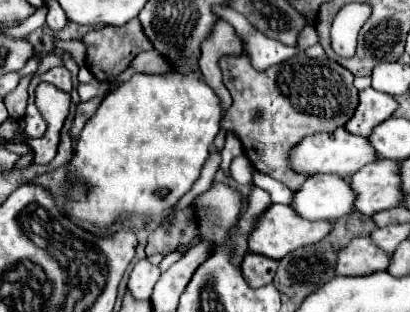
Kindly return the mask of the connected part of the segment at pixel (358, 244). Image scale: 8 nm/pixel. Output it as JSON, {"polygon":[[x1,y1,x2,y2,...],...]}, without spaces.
{"polygon":[[355,237,337,255,337,275,369,275,389,267,389,253,371,243,369,237]]}

